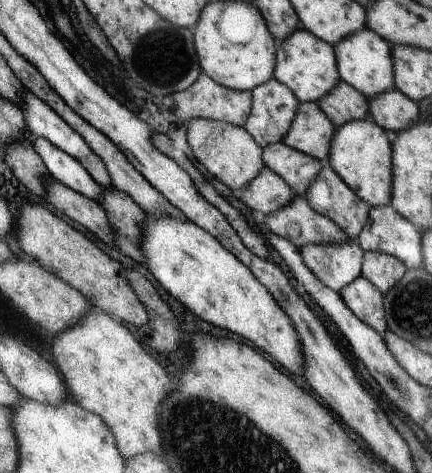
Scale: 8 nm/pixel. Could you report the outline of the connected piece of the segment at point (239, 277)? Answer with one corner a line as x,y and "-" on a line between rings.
165,215
162,217
146,216
142,224
141,251
144,253
144,265
157,281
176,300
192,310
198,318
210,322
214,326
224,328
232,334
244,336
256,348
262,348
262,352
266,352
276,363
282,364
282,368
286,368
298,380
302,380
300,375
303,374
305,360
302,354
301,340
293,320
290,320
285,309
277,303
277,300
270,294
269,289
257,280
253,271
241,260
238,260
238,257
235,257
217,237
212,236
192,221

